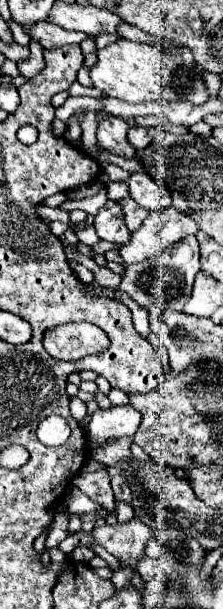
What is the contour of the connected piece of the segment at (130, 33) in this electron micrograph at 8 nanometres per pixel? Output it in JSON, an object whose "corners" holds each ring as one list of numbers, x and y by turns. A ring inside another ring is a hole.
{"corners":[[122,21,122,25,118,27,118,35,122,35,122,37,126,37,126,39,130,39,130,41,140,41,140,43,152,43,152,41,156,41,156,37,152,37,150,33,144,33,144,31,140,31,138,27,134,27,134,25,128,25,128,23,124,23]]}

